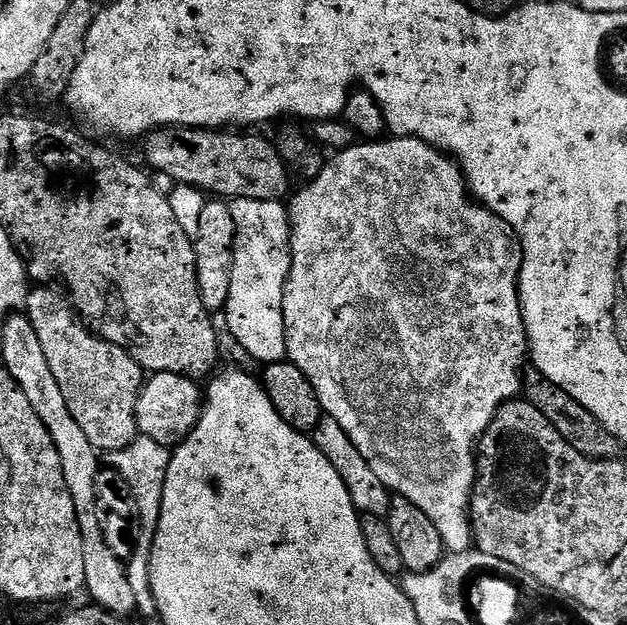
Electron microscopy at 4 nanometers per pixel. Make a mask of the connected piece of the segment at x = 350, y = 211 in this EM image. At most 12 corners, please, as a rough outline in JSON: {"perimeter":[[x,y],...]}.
{"perimeter":[[412,136],[289,200],[287,360],[473,548],[515,232]]}

